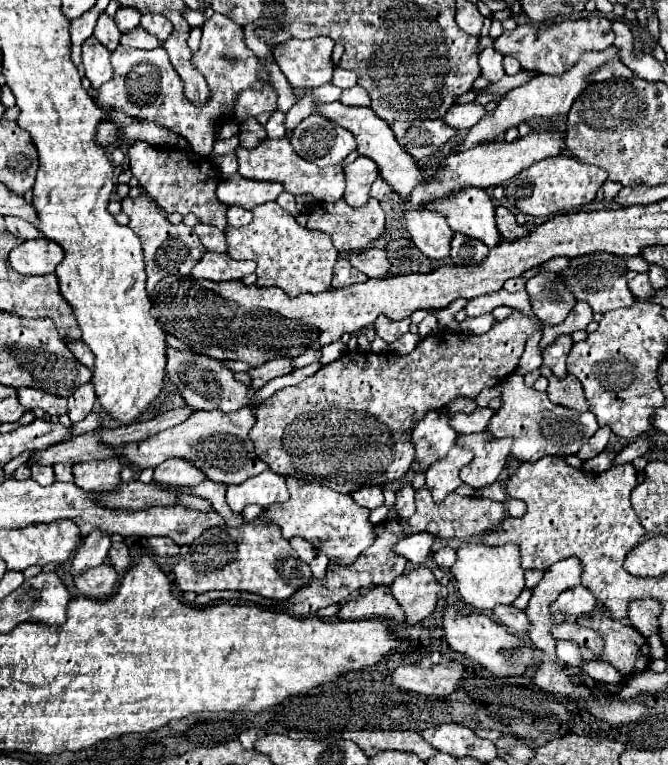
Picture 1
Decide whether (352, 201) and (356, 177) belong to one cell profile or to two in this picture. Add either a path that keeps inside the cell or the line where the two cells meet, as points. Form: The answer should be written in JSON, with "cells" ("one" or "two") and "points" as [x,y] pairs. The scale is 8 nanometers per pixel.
{"cells":"one","points":[[353,198]]}

